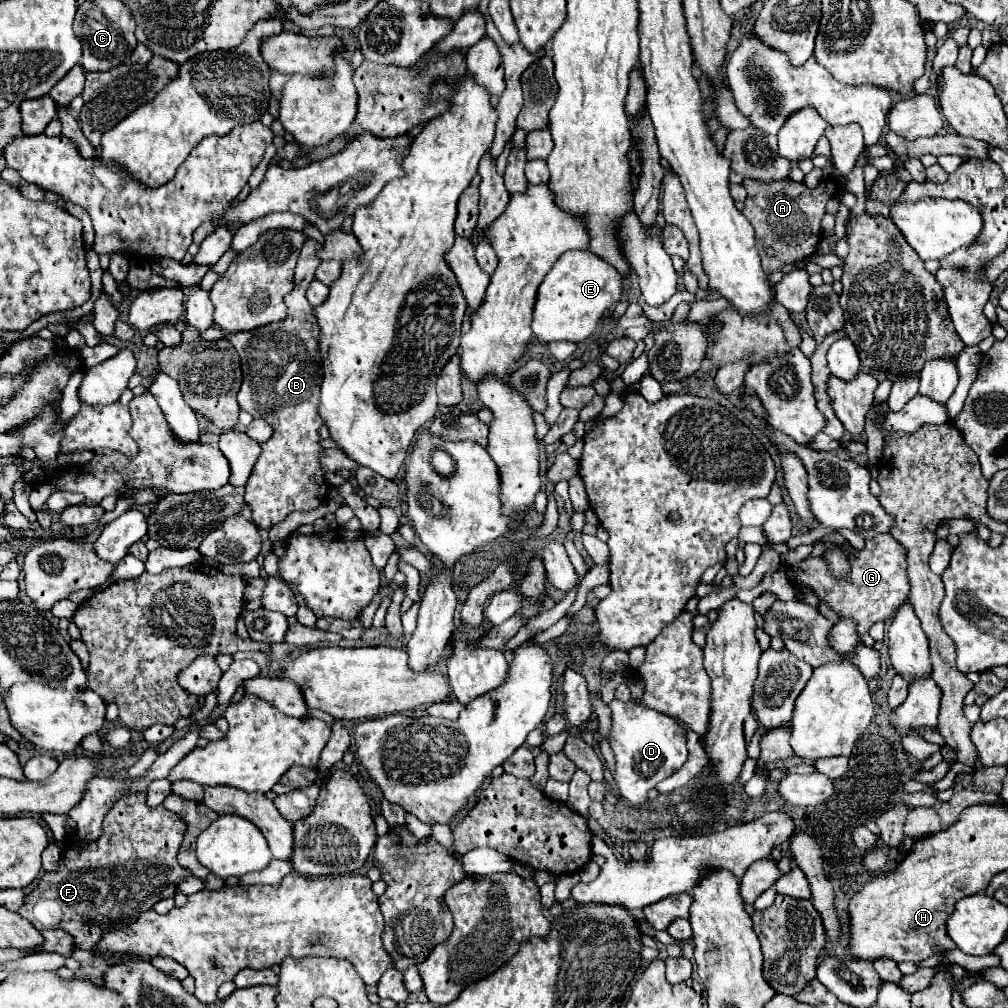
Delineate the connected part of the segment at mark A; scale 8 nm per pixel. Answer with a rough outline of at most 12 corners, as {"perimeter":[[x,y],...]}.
{"perimeter":[[744,178],[742,214],[772,274],[818,252],[826,202],[838,192],[790,178]]}

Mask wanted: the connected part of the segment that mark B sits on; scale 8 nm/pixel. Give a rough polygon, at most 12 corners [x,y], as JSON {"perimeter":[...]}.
{"perimeter":[[306,240],[282,322],[228,336],[238,404],[274,428],[246,484],[270,530],[332,494]]}

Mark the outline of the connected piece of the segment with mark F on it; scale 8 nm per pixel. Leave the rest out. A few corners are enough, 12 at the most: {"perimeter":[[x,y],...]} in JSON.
{"perimeter":[[126,792],[24,896],[94,950],[192,876],[184,820]]}

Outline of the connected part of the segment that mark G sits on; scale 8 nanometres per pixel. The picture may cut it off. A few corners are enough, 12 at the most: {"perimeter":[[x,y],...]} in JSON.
{"perimeter":[[870,538],[834,576],[822,556],[788,566],[864,634],[908,598],[906,550]]}

